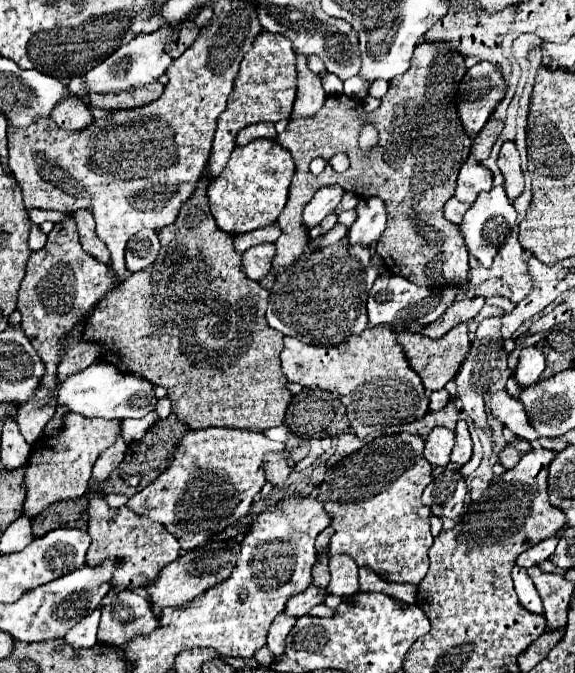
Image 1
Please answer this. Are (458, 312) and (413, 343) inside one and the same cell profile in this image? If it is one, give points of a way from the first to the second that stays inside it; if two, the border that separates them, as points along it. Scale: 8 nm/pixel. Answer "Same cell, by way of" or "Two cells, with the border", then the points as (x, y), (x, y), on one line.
Two cells, with the border (420, 333), (423, 334), (423, 336), (427, 336), (427, 338), (437, 339), (447, 334), (447, 332), (455, 328), (457, 324), (466, 323)

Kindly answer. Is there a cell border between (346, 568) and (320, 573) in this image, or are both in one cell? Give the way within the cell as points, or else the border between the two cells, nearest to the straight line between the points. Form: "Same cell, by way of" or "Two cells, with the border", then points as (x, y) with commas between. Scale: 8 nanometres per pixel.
Two cells, with the border (327, 587), (330, 582), (330, 572), (328, 569), (329, 556)

